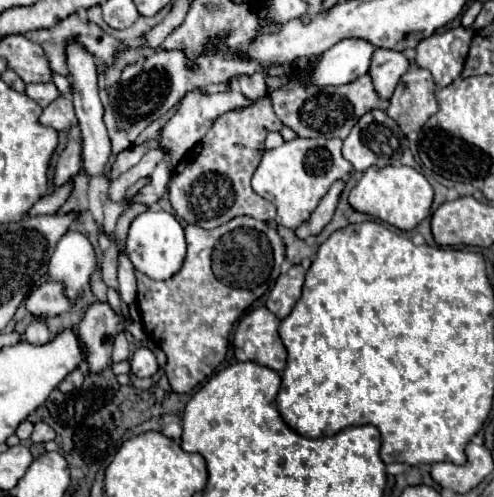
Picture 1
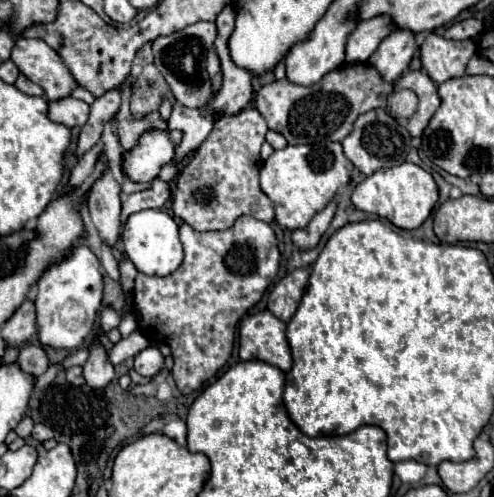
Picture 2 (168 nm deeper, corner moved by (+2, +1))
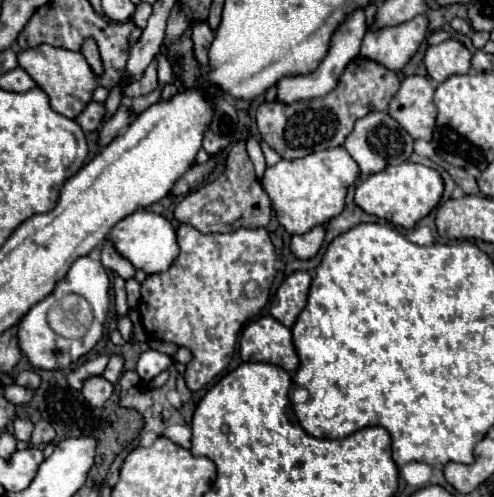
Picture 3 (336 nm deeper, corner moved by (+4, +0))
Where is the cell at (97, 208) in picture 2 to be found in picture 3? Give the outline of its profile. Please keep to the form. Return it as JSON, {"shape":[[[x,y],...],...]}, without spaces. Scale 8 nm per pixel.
{"shape":[[[105,240],[103,246],[101,246],[101,262],[103,262],[103,266],[111,268],[113,272],[117,272],[125,280],[133,278],[133,274],[135,274],[133,264],[115,250],[115,246],[113,246],[111,240]]]}

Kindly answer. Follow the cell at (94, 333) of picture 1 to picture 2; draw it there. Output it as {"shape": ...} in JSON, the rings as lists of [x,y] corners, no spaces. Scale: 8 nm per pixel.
{"shape":[[[91,345],[91,355],[83,365],[83,375],[91,389],[105,389],[113,381],[115,371],[107,359],[107,351],[101,345]]]}

